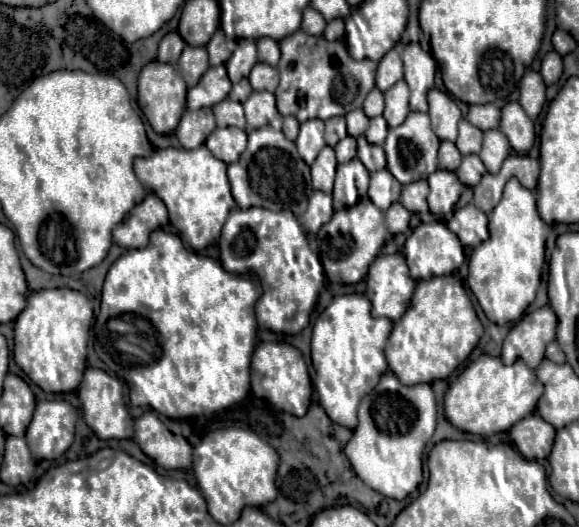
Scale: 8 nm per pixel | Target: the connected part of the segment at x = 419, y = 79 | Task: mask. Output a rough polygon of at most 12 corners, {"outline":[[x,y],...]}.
{"outline":[[408,43],[402,49],[410,109],[428,111],[434,57]]}

